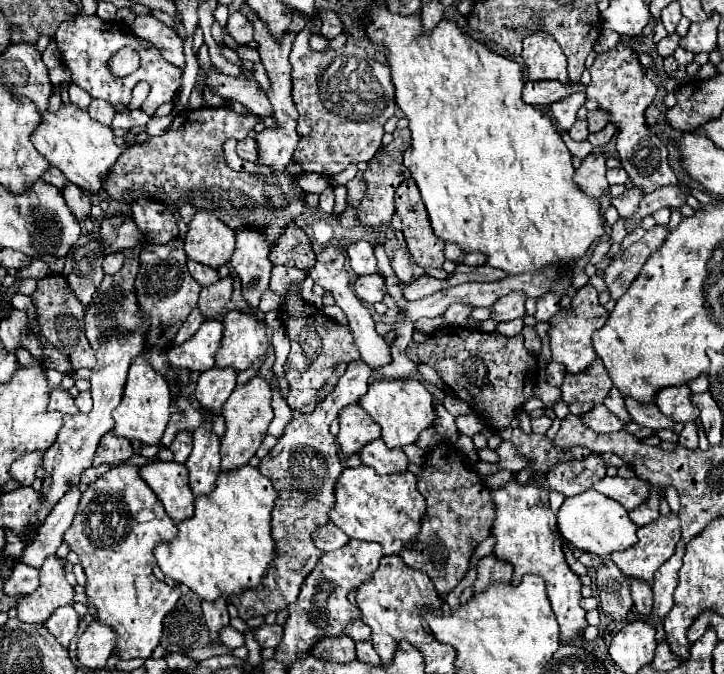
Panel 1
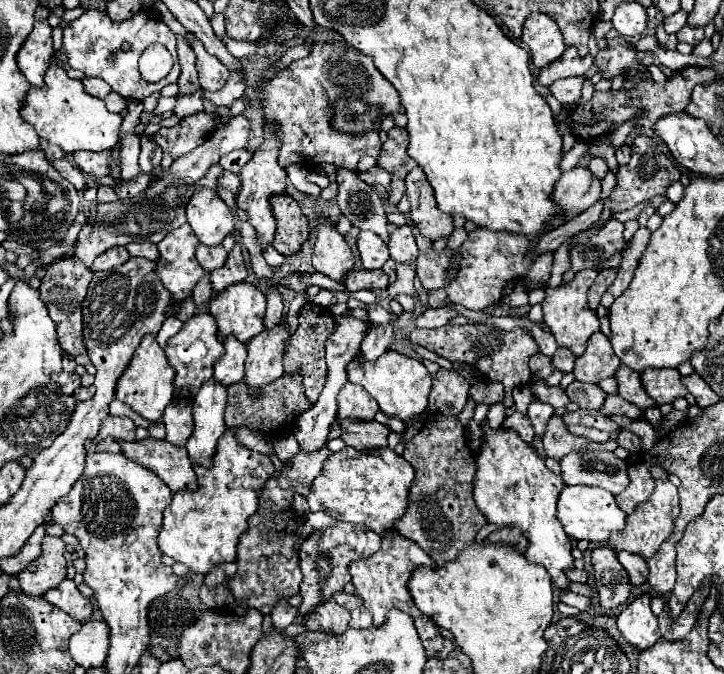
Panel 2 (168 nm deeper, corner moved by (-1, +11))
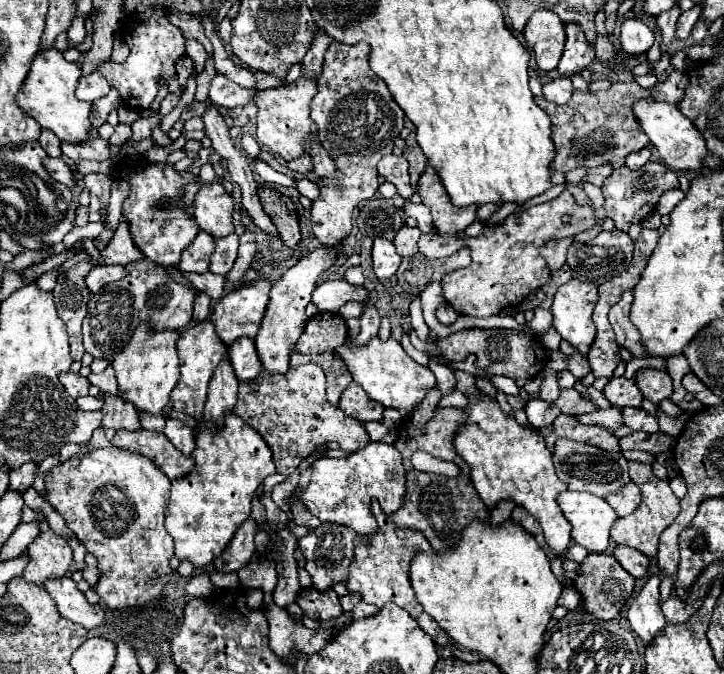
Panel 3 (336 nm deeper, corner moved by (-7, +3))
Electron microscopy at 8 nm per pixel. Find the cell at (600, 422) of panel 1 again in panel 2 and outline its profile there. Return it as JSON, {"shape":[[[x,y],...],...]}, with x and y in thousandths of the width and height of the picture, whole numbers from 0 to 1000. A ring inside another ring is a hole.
{"shape":[[[837,588],[837,596],[834,596],[834,602],[829,605],[829,611],[834,614],[834,617],[848,617],[848,614],[862,614],[862,617],[867,617],[867,620],[881,620],[881,617],[887,617],[887,608],[881,605],[881,602],[876,602],[873,596],[865,596],[862,591],[856,591],[856,588]]]}

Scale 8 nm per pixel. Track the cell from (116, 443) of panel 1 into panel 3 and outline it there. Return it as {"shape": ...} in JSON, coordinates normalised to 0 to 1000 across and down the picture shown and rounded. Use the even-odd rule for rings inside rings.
{"shape":[[[144,588],[141,632],[157,638],[193,638],[193,620],[185,599],[177,599],[169,588]]]}

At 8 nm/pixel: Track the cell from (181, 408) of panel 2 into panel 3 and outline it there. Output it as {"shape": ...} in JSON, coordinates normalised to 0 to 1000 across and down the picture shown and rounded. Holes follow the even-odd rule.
{"shape":[[[232,620],[229,623],[229,632],[227,632],[227,644],[229,650],[257,677],[265,674],[265,668],[271,665],[271,653],[268,653],[268,638],[262,632],[257,632],[254,626],[249,623],[240,623],[240,620]]]}

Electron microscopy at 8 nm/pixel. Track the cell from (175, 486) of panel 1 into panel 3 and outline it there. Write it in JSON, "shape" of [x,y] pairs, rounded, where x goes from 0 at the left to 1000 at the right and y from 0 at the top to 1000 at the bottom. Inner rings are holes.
{"shape":[[[163,638],[152,656],[163,665],[204,677],[207,682],[215,685],[215,691],[227,697],[227,703],[235,712],[251,709],[268,694],[268,682],[262,677],[254,677],[249,668],[243,668],[240,659],[224,641]]]}

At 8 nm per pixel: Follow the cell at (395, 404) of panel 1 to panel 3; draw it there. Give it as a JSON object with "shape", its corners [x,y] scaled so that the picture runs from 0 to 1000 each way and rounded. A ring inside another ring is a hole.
{"shape":[[[517,499],[503,513],[478,507],[470,516],[464,516],[464,525],[472,531],[472,537],[478,540],[478,546],[483,549],[489,567],[494,567],[514,593],[525,596],[533,605],[552,608],[552,614],[558,620],[569,617],[572,602],[586,593],[586,588],[591,585],[594,576],[602,573],[602,561],[597,558],[594,546],[575,540],[558,522],[558,516],[552,513],[552,507],[547,507],[544,501],[525,504],[522,499]]]}

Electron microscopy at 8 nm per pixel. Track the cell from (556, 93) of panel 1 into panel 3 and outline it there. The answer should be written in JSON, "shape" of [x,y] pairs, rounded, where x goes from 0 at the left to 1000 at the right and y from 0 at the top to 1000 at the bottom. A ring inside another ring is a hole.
{"shape":[[[782,36],[782,65],[771,95],[771,107],[787,116],[790,110],[801,110],[807,101],[812,101],[820,92],[820,86],[820,68],[812,65],[804,42],[798,36]]]}

